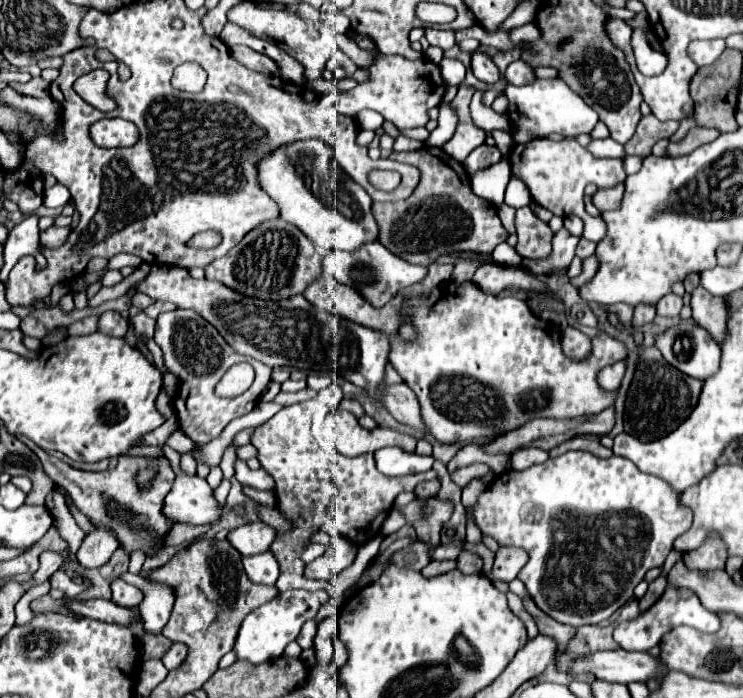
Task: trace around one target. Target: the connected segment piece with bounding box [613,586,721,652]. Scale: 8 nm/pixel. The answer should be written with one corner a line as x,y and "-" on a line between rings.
667,586
667,590
663,592
663,596
653,604
653,608
649,608
647,612
643,612
641,616
637,616
631,622
621,622
615,632
613,638
615,642
619,642
619,646
623,650
631,650
631,652
649,652
651,648
655,648
661,638
677,626
691,626
699,632
707,632
713,634
721,628
721,620
715,612
703,608
703,604
699,602
699,598
687,590
687,588
675,588
675,586

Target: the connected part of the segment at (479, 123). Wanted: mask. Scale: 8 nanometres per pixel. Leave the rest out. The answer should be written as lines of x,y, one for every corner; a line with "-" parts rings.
475,92
473,98
471,98
469,110
471,110
471,120
473,120
473,124
475,124
477,128
485,130
485,132
491,132
491,130
495,130
495,128
511,130
509,118
497,114
497,112
495,112
493,108
489,108
489,106
485,106
485,104
481,102
481,96
483,96
483,92

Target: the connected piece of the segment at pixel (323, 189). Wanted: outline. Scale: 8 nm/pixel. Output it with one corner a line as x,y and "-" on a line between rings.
301,140
301,142
287,144
283,148
275,150
265,160
261,160
257,170
259,170
261,188
279,204
281,218
295,224
313,242
313,246
317,248
317,252
321,256
325,256
331,250
353,252
353,250
361,248
363,244
377,242
379,230
377,230
377,222
375,222
373,212
371,212
369,194
361,186
357,186
339,166
335,166
333,150
325,142

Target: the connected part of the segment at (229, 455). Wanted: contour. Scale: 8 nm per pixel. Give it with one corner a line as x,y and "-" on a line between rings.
232,443
230,446
225,450
221,463
220,468
223,472
223,477
226,479
230,479
234,476
234,464
236,461
236,448
233,447

